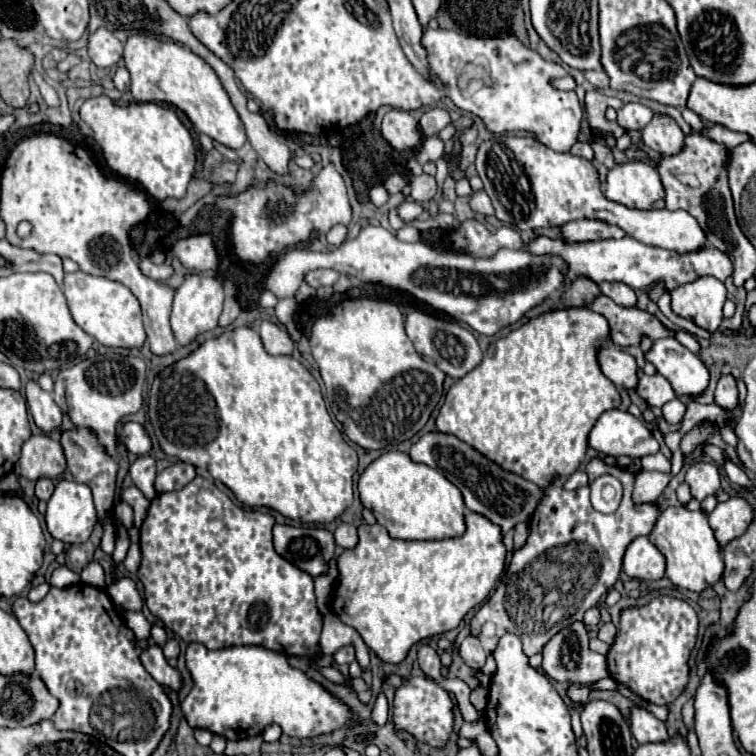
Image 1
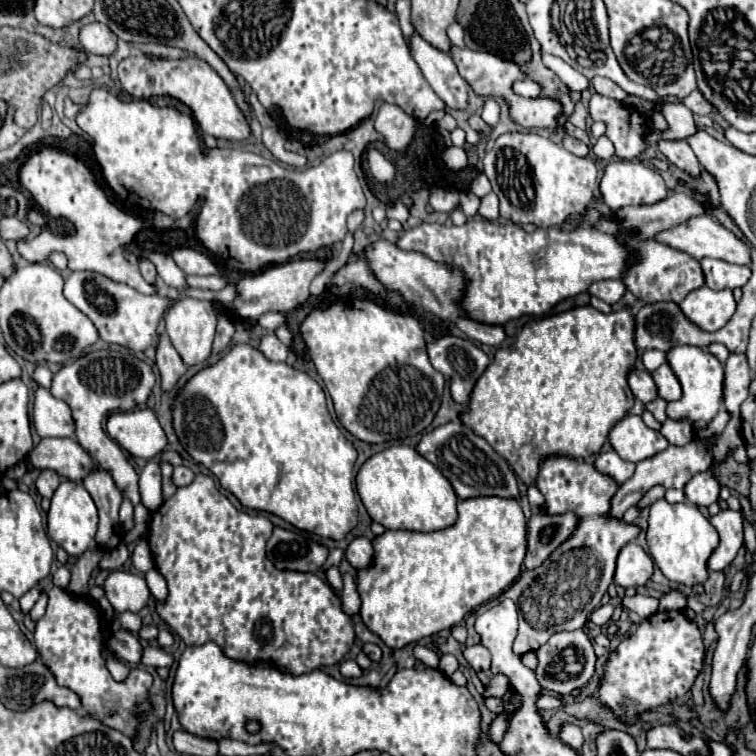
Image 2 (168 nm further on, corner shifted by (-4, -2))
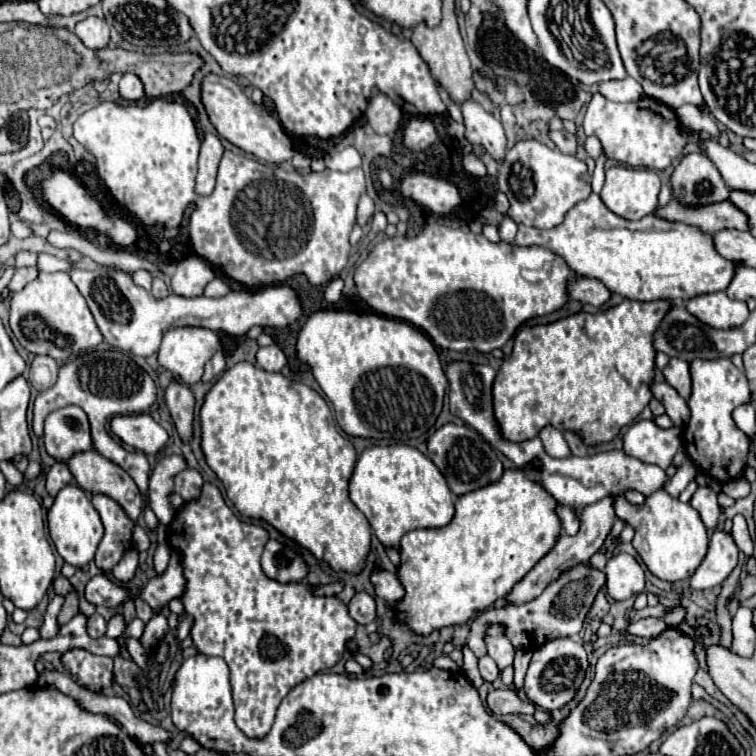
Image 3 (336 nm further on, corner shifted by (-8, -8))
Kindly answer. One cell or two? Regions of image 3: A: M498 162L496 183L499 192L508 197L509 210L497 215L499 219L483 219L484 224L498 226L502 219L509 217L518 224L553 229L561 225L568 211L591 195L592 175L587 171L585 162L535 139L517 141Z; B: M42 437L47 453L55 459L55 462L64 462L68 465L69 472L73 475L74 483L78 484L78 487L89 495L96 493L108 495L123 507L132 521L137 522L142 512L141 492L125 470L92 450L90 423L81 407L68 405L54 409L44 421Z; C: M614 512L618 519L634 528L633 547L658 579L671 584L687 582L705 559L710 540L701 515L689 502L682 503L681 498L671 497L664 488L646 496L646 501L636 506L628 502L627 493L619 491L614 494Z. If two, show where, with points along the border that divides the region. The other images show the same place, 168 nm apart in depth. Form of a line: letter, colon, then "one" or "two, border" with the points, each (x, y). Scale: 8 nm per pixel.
A: one
B: two, border (91, 450), (75, 452), (64, 462)
C: one

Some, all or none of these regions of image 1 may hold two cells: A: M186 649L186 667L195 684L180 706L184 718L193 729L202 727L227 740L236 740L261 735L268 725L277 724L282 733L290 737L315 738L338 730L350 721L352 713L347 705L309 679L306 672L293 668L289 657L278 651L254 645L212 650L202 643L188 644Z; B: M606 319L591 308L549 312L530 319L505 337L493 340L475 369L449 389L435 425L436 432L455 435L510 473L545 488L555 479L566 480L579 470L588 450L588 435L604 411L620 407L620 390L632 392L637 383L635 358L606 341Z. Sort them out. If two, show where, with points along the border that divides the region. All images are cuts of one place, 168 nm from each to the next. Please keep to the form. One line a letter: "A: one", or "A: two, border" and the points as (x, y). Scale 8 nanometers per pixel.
A: one
B: two, border (605, 340), (597, 349), (596, 360), (599, 369), (618, 389)

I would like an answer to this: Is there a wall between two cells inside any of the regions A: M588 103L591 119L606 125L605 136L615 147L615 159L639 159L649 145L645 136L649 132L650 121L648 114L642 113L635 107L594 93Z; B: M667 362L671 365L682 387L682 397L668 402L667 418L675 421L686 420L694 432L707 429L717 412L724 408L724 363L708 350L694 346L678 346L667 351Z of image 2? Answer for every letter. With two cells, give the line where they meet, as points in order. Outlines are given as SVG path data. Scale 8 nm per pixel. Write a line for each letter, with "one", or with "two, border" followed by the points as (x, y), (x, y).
A: one
B: one

